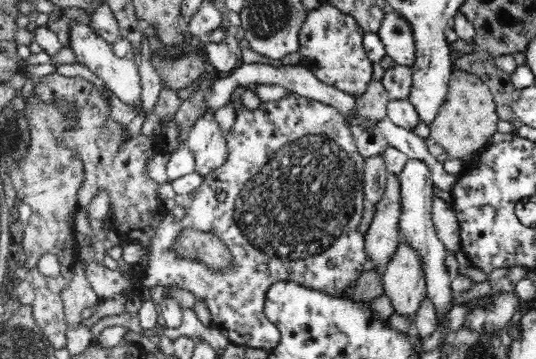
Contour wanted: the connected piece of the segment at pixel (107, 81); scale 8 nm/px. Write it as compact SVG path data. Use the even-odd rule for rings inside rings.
M72 22L70 30L70 50L74 52L75 60L82 62L102 85L125 105L135 110L136 115L143 112L141 101L141 78L138 71L137 61L129 56L120 58L113 53L112 43L108 43L104 37L100 37L89 27L89 23L77 24Z

